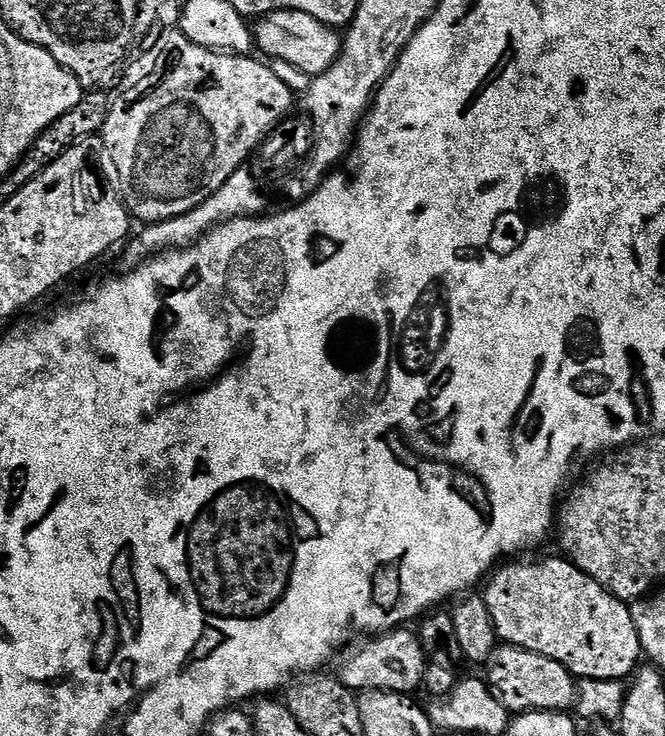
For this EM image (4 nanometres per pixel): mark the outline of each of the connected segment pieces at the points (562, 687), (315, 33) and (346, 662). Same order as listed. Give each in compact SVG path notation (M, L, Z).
M497 647L487 665L486 683L509 713L522 712L563 712L571 709L578 699L578 680L562 662L546 658L537 652L526 652L523 648Z
M271 12L255 21L254 44L257 49L261 48L265 52L265 57L286 62L302 70L310 78L315 78L330 70L330 66L338 58L342 36L337 29L318 22L318 18L310 18L310 14Z
M401 626L349 643L335 657L334 675L357 694L374 691L412 694L424 683L424 671L430 661L424 653L426 647L419 635L411 627Z

